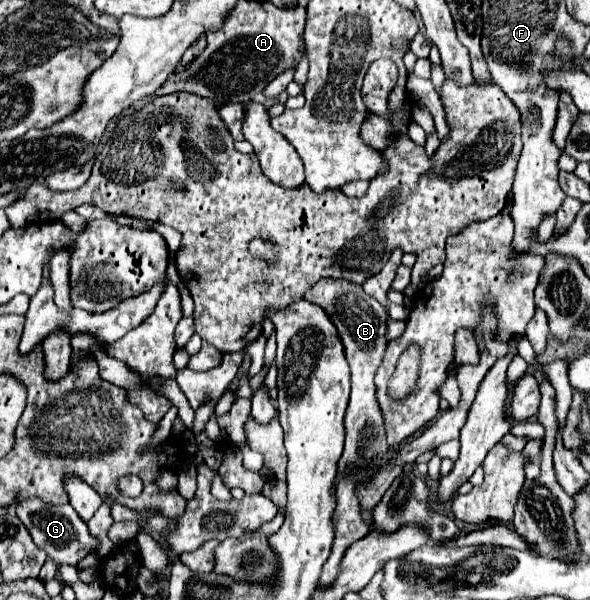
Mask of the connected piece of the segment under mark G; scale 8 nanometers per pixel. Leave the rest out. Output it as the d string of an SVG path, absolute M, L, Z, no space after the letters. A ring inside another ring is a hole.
M26 500L26 504L18 504L16 512L18 512L18 518L22 520L22 524L28 528L34 544L46 552L48 560L56 562L58 566L62 566L62 564L74 566L88 552L96 550L96 540L90 536L86 522L82 522L82 518L74 512L74 508L70 504L52 508L48 504L42 504L40 500Z

